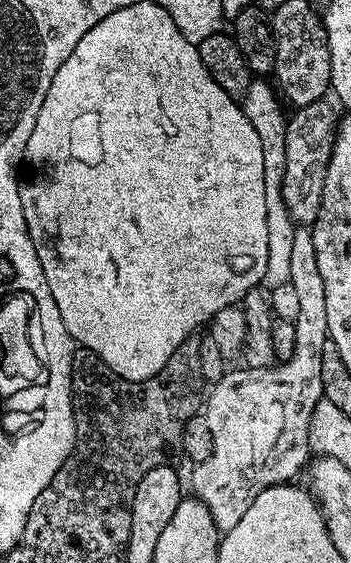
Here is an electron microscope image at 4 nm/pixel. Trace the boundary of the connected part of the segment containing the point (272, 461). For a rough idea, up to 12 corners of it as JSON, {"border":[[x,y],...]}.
{"border":[[314,232],[292,237],[292,357],[227,370],[193,494],[222,533],[312,455],[330,330]]}

